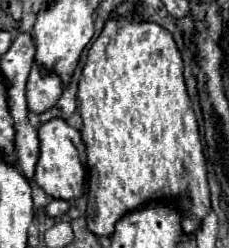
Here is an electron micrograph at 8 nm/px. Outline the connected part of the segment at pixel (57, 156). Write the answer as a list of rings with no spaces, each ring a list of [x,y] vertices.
[[[51,119],[39,127],[39,161],[35,171],[35,183],[53,199],[79,199],[85,192],[87,169],[81,155],[86,155],[81,134],[65,119]]]

